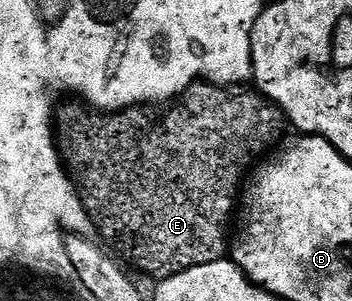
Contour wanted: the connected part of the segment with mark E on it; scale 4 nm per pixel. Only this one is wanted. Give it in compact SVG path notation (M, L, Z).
M196 82L188 87L192 88L186 89L185 92L183 89L179 99L171 106L165 107L168 109L161 116L155 116L148 109L151 107L148 106L122 108L119 110L93 110L91 107L85 106L80 102L62 105L60 113L54 116L54 139L60 150L60 159L65 169L70 173L75 187L78 189L78 195L84 202L84 210L88 214L89 221L94 225L94 228L96 224L97 230L100 231L101 238L99 237L99 239L105 245L113 244L138 271L145 272L148 276L153 276L153 281L156 282L170 278L179 272L190 270L194 266L206 266L210 262L218 262L229 255L230 225L233 223L232 211L235 208L237 211L238 197L241 195L242 185L245 183L249 173L253 171L257 161L265 153L275 149L281 143L279 140L283 138L284 128L286 129L286 117L284 113L255 87L242 84L225 86L222 84L209 84L207 82Z

